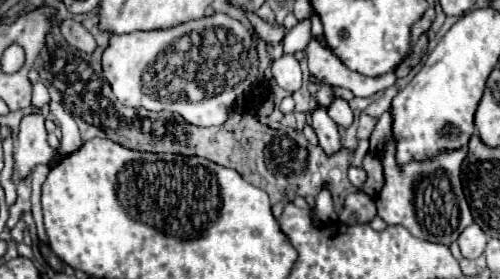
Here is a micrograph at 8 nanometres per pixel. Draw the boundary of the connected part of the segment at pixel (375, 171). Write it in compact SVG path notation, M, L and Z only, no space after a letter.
M367 154L363 160L363 168L367 172L367 182L363 184L363 192L369 196L377 196L383 188L383 166L375 154Z

